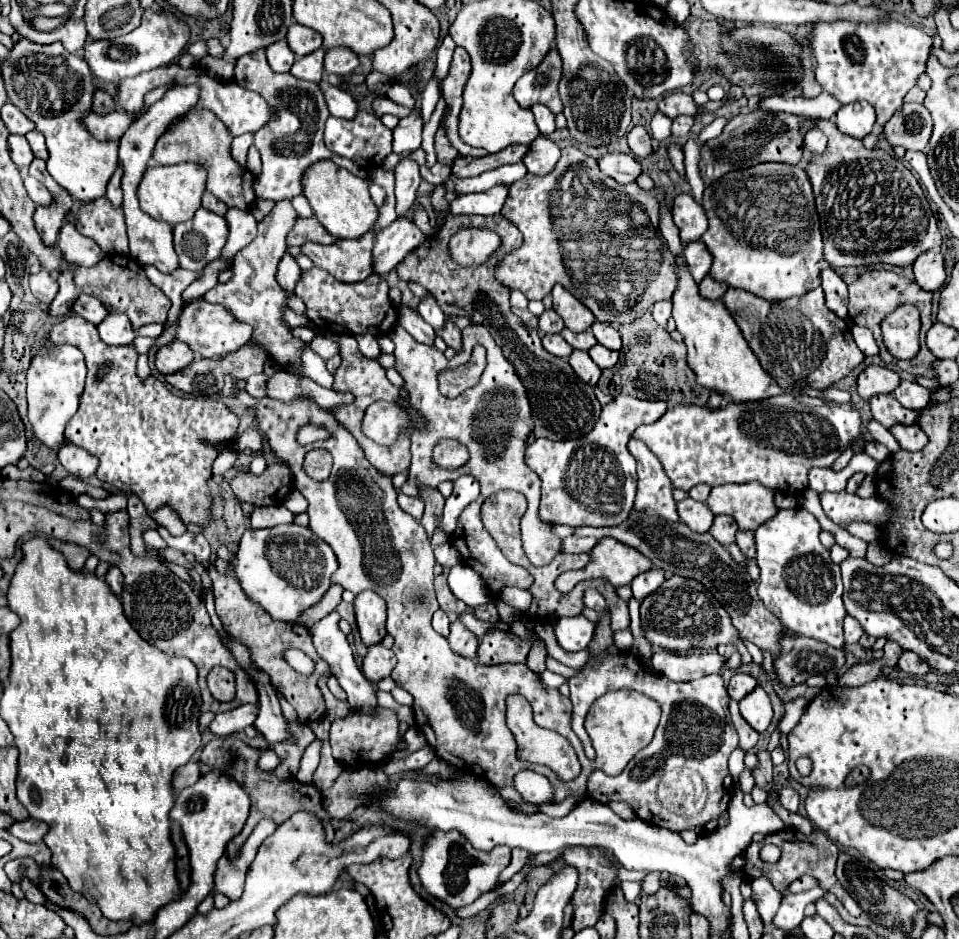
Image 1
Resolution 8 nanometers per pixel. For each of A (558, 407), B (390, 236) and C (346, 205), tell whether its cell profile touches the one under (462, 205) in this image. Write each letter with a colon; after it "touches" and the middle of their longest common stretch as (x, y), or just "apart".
A: touches (482, 214)
B: apart
C: apart

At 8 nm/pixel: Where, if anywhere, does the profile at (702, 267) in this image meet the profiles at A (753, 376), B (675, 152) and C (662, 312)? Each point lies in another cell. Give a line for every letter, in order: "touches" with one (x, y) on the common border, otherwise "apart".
A: touches (692, 276)
B: apart
C: apart

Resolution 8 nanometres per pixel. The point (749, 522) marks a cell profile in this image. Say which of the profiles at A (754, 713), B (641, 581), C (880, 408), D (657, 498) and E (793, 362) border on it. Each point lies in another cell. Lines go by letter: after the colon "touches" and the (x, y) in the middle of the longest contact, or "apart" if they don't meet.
A: apart
B: apart
C: apart
D: apart
E: apart

